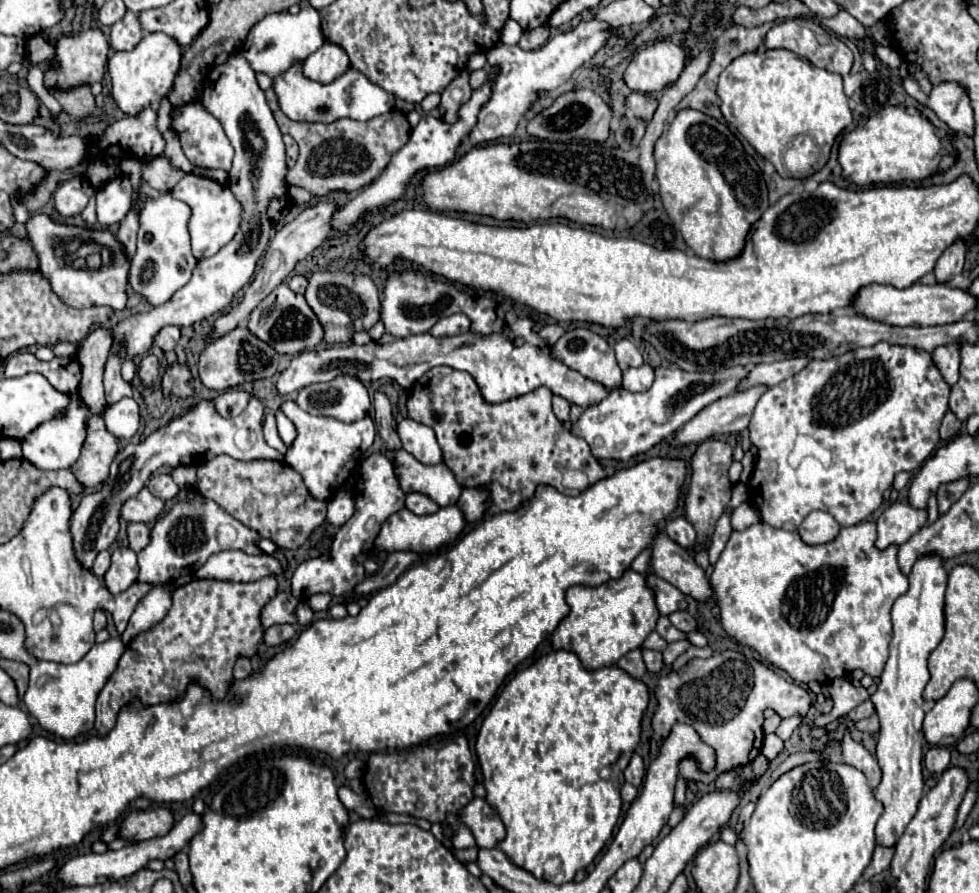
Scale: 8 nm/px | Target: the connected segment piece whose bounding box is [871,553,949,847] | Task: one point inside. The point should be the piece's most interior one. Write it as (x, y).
(918, 616)

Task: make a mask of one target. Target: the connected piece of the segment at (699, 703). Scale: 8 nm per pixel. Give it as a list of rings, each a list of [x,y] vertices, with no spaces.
[[[739,651],[715,653],[709,659],[691,659],[683,669],[663,675],[657,683],[655,697],[659,709],[653,715],[653,729],[667,737],[673,723],[681,721],[697,729],[699,737],[717,753],[717,767],[711,773],[701,773],[689,757],[681,761],[679,773],[685,781],[713,783],[721,773],[743,767],[761,753],[763,745],[763,711],[773,709],[781,717],[805,715],[813,705],[809,691],[785,677],[777,675],[767,665],[747,659]]]

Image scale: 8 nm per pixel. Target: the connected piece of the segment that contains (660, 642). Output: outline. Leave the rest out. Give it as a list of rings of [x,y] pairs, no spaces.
[[[653,631],[647,639],[645,639],[645,643],[641,645],[641,647],[645,647],[645,649],[657,649],[657,651],[665,651],[665,647],[667,647],[669,643],[663,639],[663,637],[659,637],[659,633],[657,631]]]

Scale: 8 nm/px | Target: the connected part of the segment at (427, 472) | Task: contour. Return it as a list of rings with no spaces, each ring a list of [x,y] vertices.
[[[403,449],[385,451],[385,455],[397,463],[395,473],[403,493],[423,493],[439,507],[453,505],[461,497],[463,489],[445,463],[423,465]]]

